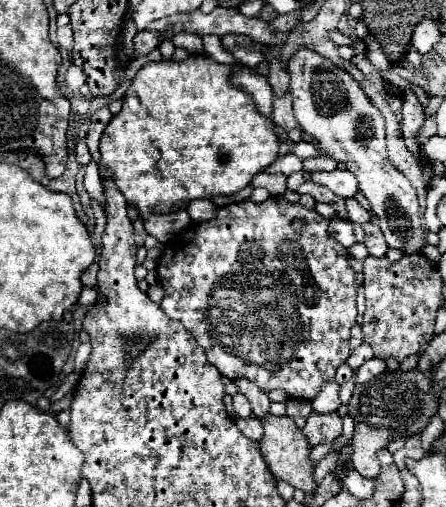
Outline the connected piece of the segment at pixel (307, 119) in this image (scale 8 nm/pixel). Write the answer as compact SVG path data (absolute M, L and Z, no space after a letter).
M302 46L292 54L288 60L288 74L288 94L292 96L292 108L298 124L306 134L318 140L316 148L320 154L334 158L336 162L344 162L358 178L358 188L380 218L378 226L384 232L388 248L398 248L406 254L422 252L426 246L422 212L414 188L388 160L382 112L376 110L370 98L366 98L362 86L346 70L308 46Z

